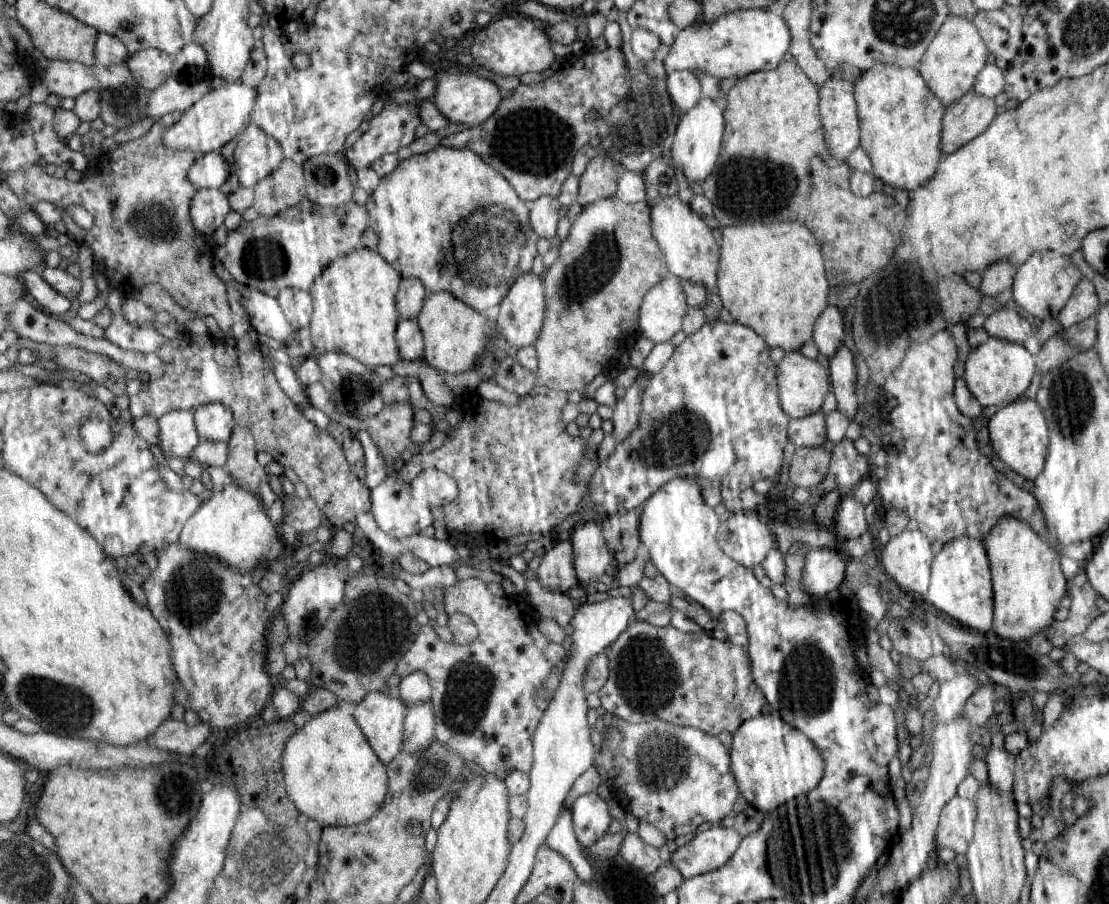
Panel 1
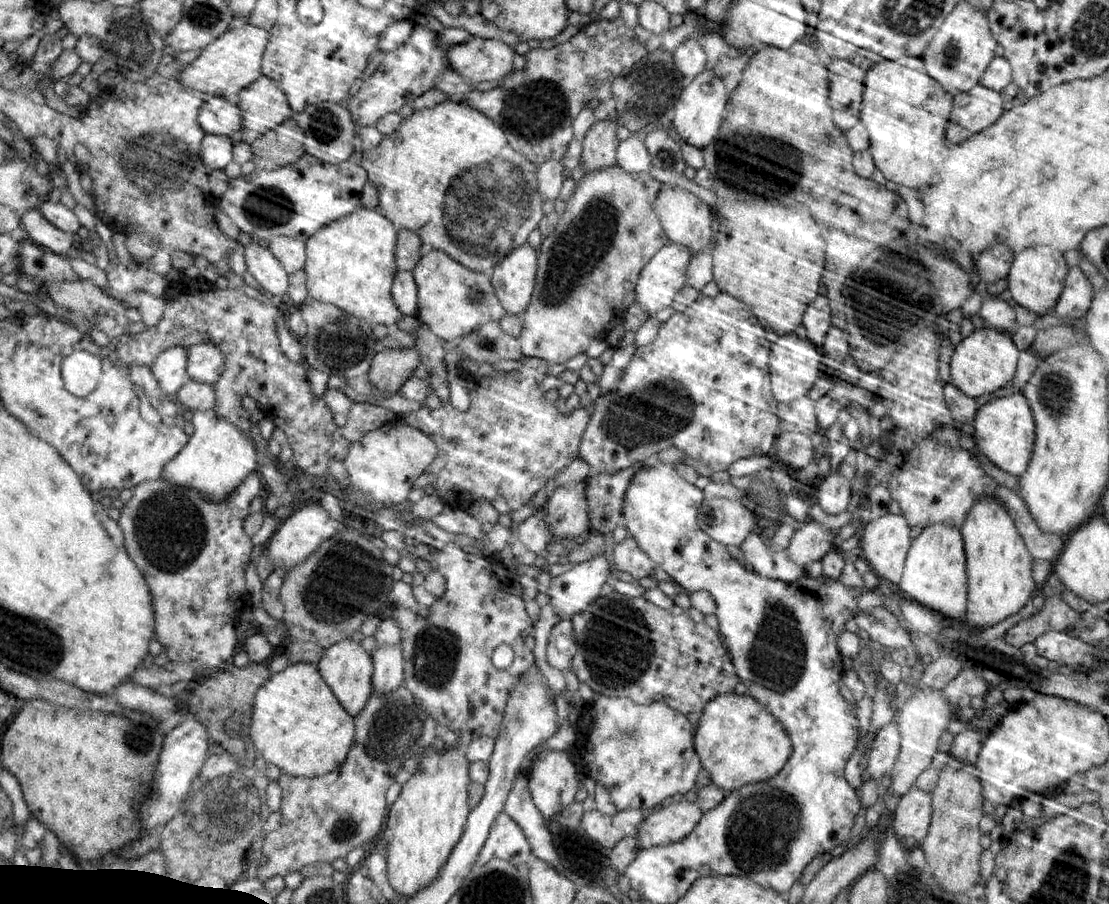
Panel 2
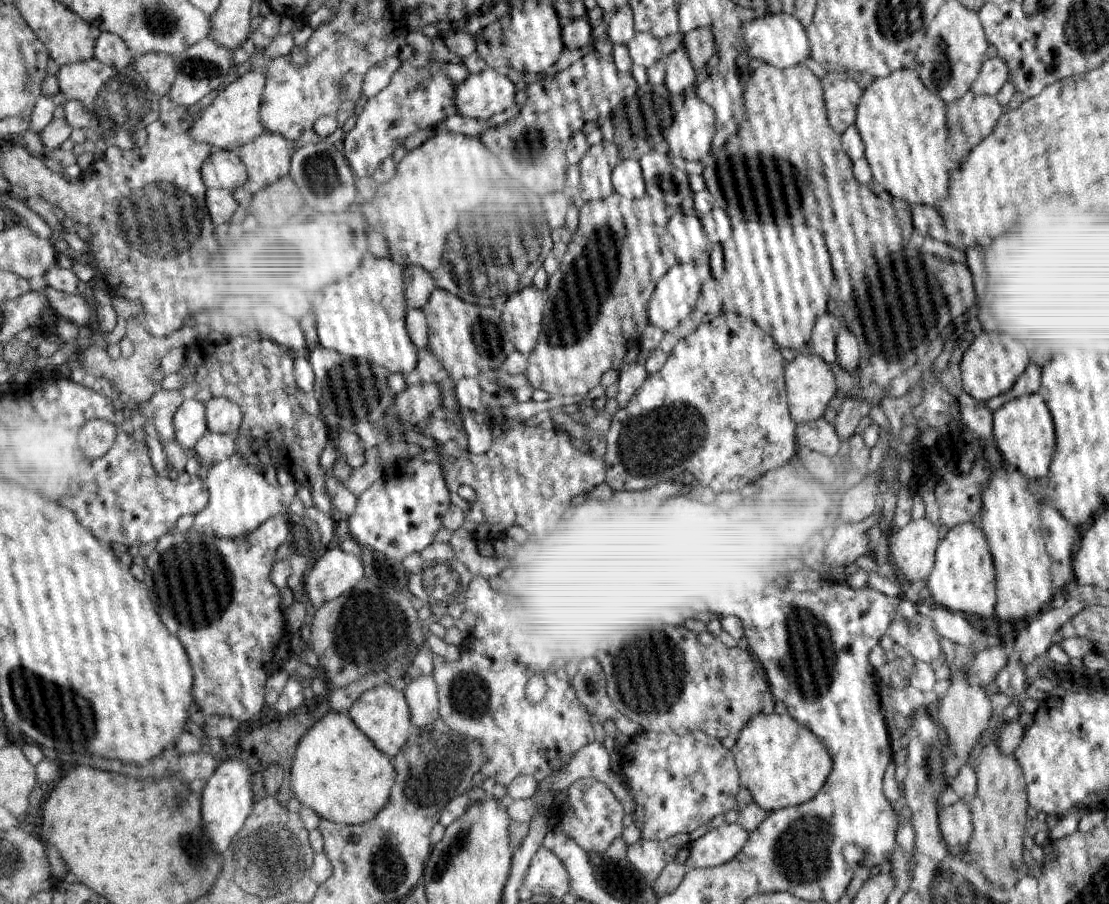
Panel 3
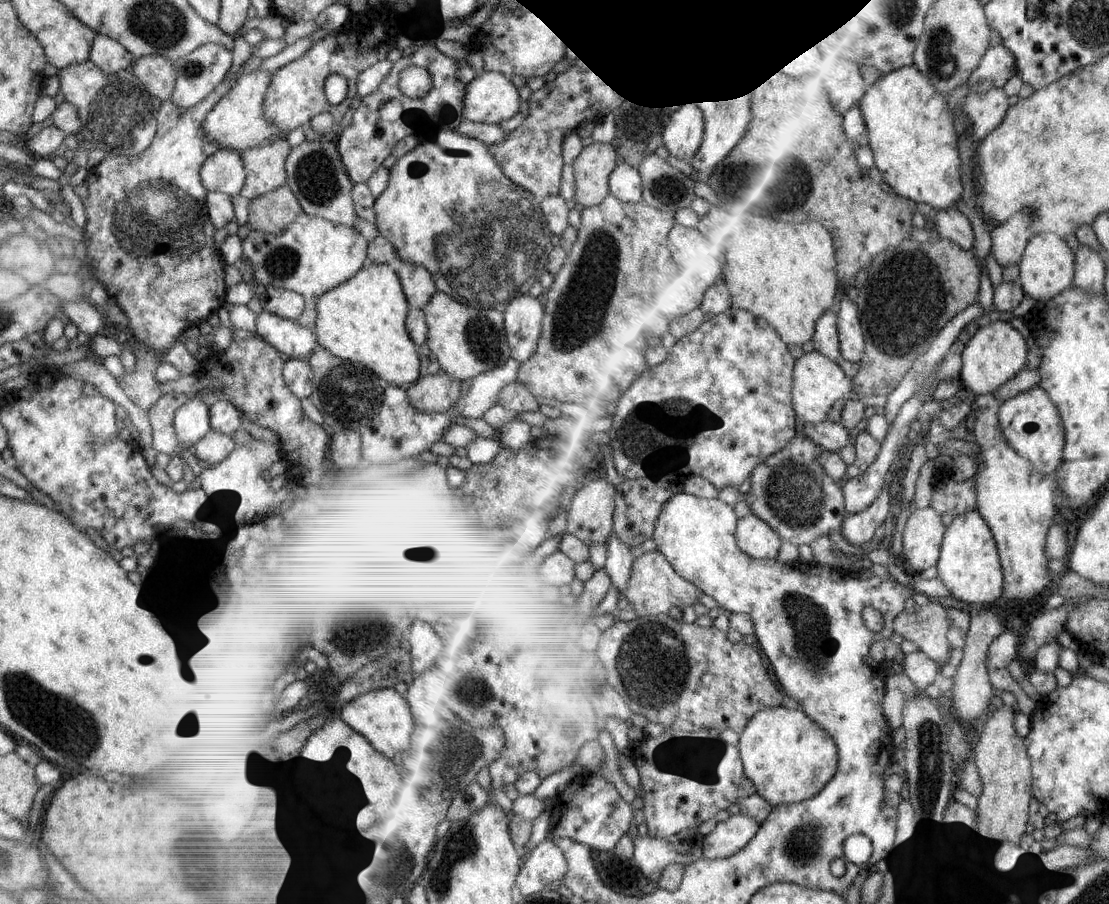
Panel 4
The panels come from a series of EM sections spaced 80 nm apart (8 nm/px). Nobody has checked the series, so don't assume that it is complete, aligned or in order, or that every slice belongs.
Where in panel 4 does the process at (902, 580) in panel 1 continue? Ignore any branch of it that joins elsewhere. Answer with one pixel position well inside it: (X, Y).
(922, 539)

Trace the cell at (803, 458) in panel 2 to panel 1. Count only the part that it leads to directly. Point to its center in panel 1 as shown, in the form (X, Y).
(809, 465)

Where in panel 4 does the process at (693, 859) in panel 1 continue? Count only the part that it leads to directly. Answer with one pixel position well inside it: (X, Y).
(731, 836)

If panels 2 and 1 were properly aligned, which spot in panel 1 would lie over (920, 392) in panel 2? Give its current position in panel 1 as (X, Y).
(934, 401)

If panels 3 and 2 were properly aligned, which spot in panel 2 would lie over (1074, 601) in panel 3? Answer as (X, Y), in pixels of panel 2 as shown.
(1047, 600)

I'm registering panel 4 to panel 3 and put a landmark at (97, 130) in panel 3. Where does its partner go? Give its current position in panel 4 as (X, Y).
(94, 135)

